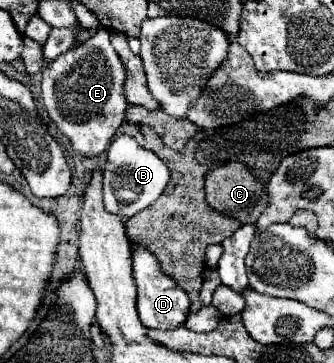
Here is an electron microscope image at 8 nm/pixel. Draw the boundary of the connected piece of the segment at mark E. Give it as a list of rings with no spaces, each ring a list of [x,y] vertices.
[[[100,29],[84,41],[84,45],[76,45],[68,53],[62,53],[42,71],[42,99],[50,119],[72,141],[74,151],[86,157],[96,157],[106,151],[114,133],[124,123],[128,109],[124,97],[126,69],[108,37],[110,31]]]

